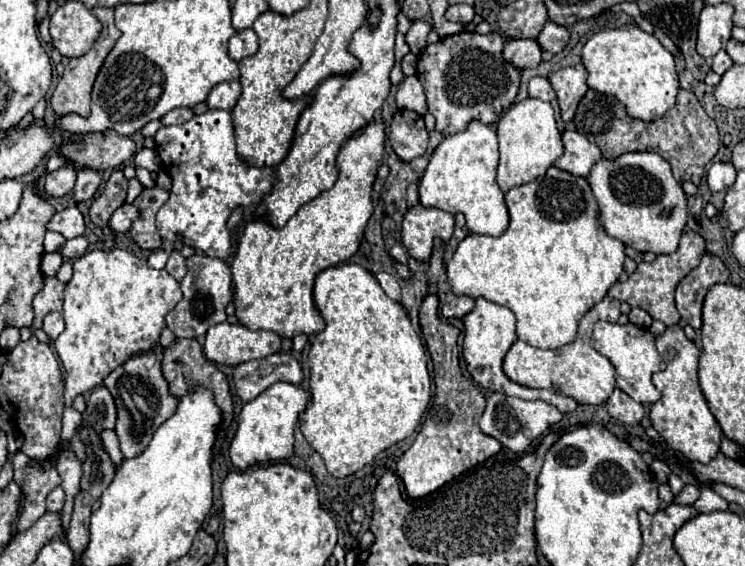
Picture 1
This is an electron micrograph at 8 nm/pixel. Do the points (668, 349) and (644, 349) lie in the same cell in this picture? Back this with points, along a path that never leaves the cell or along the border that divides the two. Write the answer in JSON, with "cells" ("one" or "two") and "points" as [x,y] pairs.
{"cells":"two","points":[[652,404],[661,399],[661,392],[653,385],[652,376],[655,373],[664,371],[666,367],[665,362],[657,351],[656,338]]}

